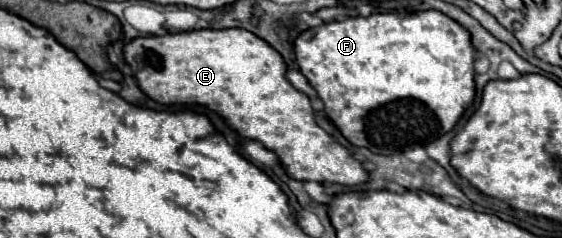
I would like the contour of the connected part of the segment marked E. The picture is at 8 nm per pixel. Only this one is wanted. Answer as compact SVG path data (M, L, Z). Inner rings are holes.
M244 28L228 30L194 30L178 32L166 36L144 36L132 40L124 48L126 62L136 70L138 86L158 104L200 104L218 114L222 114L238 134L250 140L262 142L268 150L276 152L288 176L296 180L314 180L314 182L334 182L342 186L356 186L368 180L368 170L342 146L338 144L324 128L318 126L310 98L298 92L286 80L286 62L284 58L262 38L250 34Z

